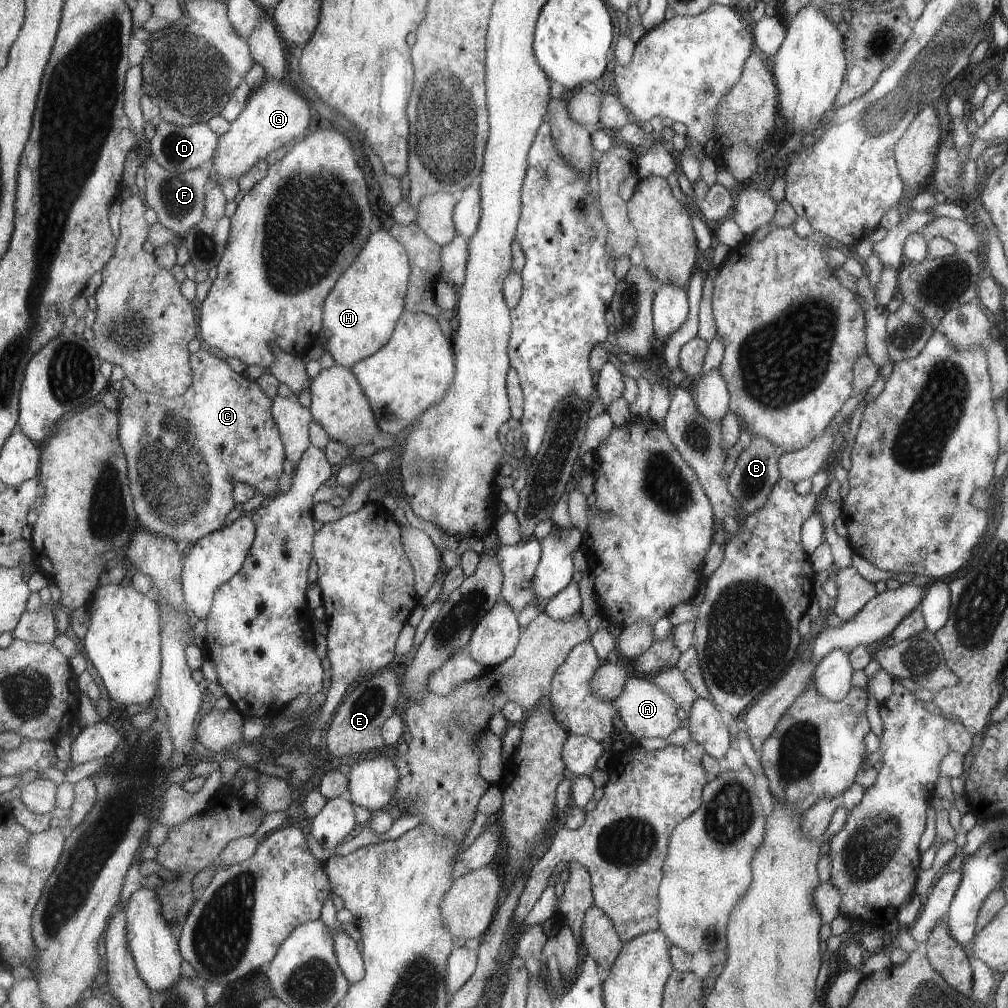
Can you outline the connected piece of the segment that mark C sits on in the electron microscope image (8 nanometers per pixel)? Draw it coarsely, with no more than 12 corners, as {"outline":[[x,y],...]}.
{"outline":[[212,352],[117,410],[140,524],[192,547],[281,494],[271,400]]}

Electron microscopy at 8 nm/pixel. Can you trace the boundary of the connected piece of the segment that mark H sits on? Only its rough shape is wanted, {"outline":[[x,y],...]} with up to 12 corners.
{"outline":[[383,229],[327,298],[321,340],[351,369],[391,340],[411,271]]}

